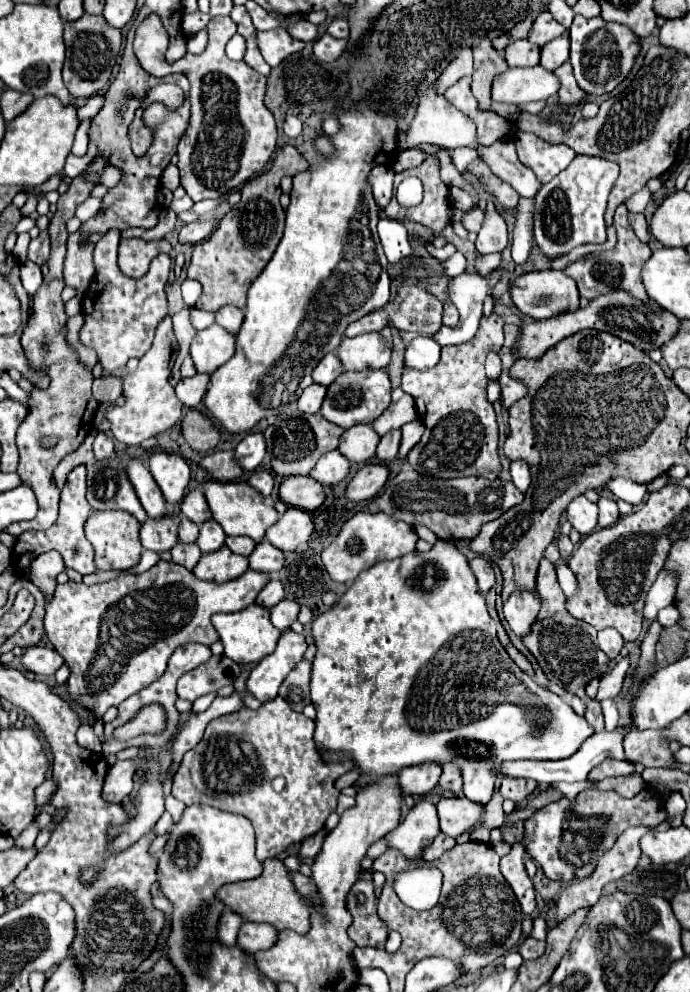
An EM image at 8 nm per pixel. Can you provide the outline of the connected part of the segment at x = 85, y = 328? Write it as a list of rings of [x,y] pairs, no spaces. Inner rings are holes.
[[[120,230],[106,232],[94,248],[94,280],[88,294],[82,298],[84,324],[80,328],[80,342],[92,348],[102,364],[104,372],[114,372],[124,368],[130,358],[142,358],[152,346],[156,324],[168,314],[166,308],[166,280],[172,268],[170,256],[160,254],[150,264],[150,270],[142,278],[128,278],[120,272],[116,264],[120,244]],[[90,300],[90,304],[88,304]]]

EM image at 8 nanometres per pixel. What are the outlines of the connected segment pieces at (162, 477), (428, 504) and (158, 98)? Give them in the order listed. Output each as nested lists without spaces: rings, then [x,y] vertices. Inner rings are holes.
[[[156,452],[150,456],[148,466],[164,494],[164,500],[172,504],[182,502],[186,484],[190,482],[190,466],[184,462],[184,458],[180,454]]]
[[[412,468],[402,470],[398,476],[386,482],[382,494],[378,494],[370,504],[370,512],[384,512],[394,516],[396,520],[404,520],[408,526],[426,526],[440,540],[472,540],[480,526],[500,518],[506,510],[520,504],[524,500],[522,492],[516,492],[512,482],[504,482],[500,478],[486,480],[480,476],[456,478],[456,480],[428,480]]]
[[[156,84],[154,88],[148,90],[148,94],[142,100],[142,108],[146,108],[152,102],[162,102],[170,108],[178,108],[184,100],[184,92],[176,84]]]

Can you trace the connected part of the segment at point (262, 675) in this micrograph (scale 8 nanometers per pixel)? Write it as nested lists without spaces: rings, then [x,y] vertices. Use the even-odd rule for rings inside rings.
[[[292,628],[284,630],[278,646],[272,654],[258,662],[258,666],[248,676],[248,690],[260,700],[268,702],[278,696],[278,688],[294,668],[296,662],[302,660],[308,644],[304,634],[296,634]]]

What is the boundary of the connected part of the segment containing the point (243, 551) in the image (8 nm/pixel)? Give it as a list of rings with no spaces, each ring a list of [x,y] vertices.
[[[236,536],[236,538],[226,538],[226,546],[240,556],[250,556],[252,550],[256,548],[256,542],[248,536]]]

